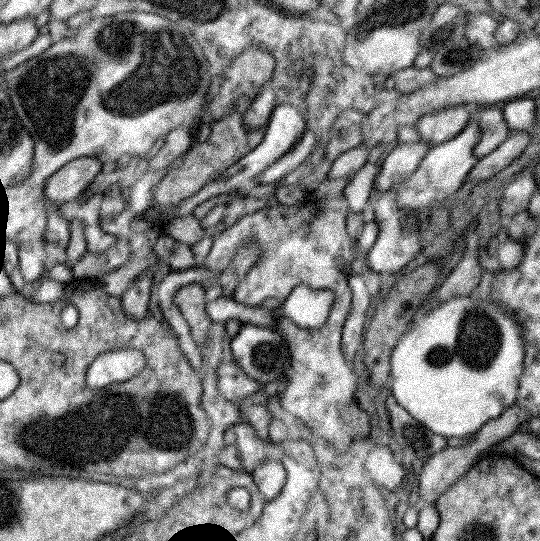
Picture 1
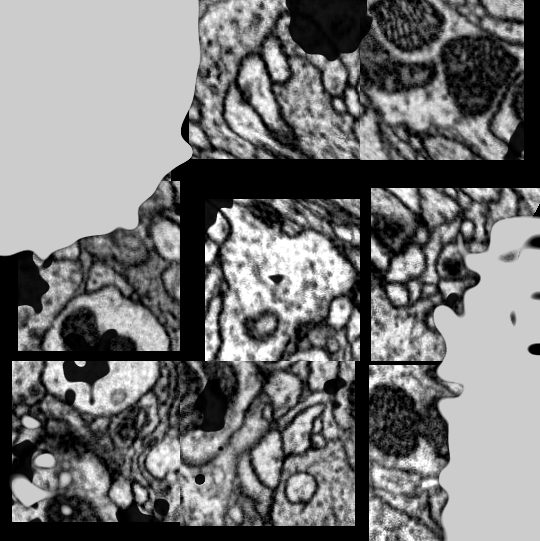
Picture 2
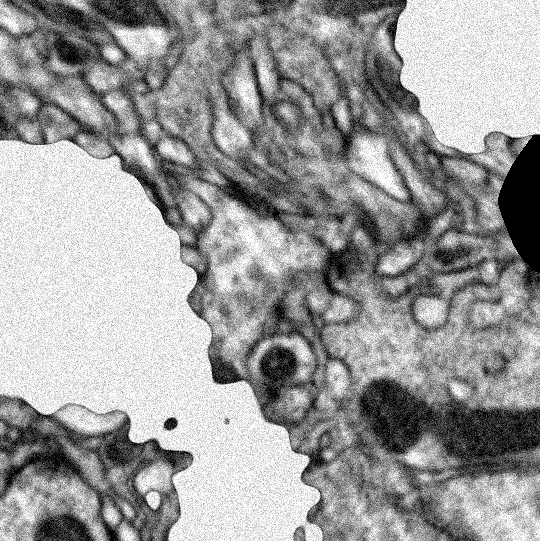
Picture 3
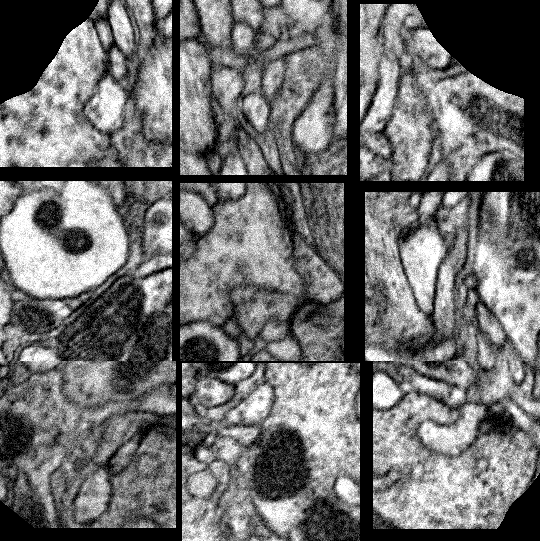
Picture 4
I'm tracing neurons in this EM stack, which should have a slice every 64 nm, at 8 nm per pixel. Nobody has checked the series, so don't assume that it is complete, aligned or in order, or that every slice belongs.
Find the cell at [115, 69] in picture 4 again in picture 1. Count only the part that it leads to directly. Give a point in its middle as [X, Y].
[522, 226]

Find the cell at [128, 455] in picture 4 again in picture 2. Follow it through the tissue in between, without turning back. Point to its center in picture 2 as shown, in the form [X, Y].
[266, 459]

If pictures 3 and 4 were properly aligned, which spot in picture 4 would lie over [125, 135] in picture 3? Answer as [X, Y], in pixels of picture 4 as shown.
[228, 69]

